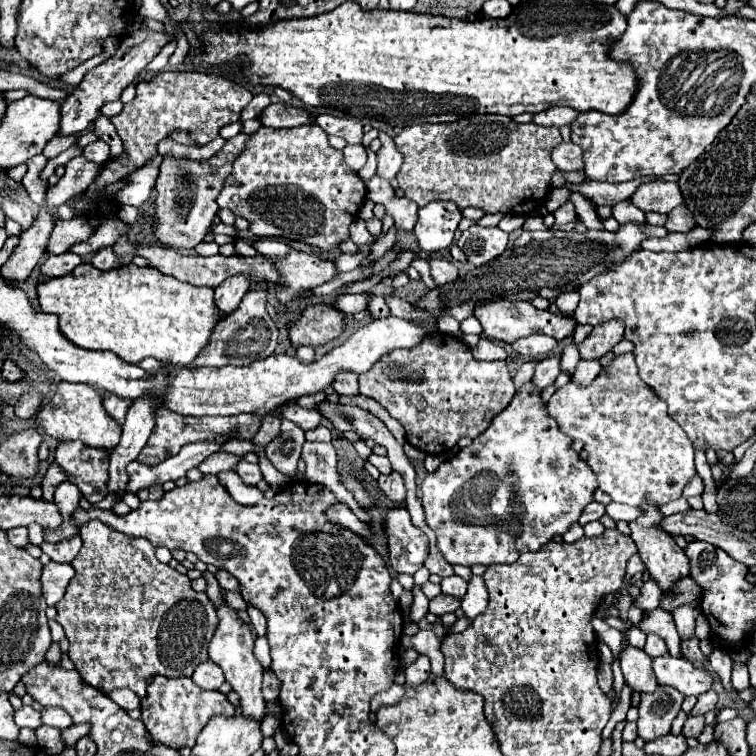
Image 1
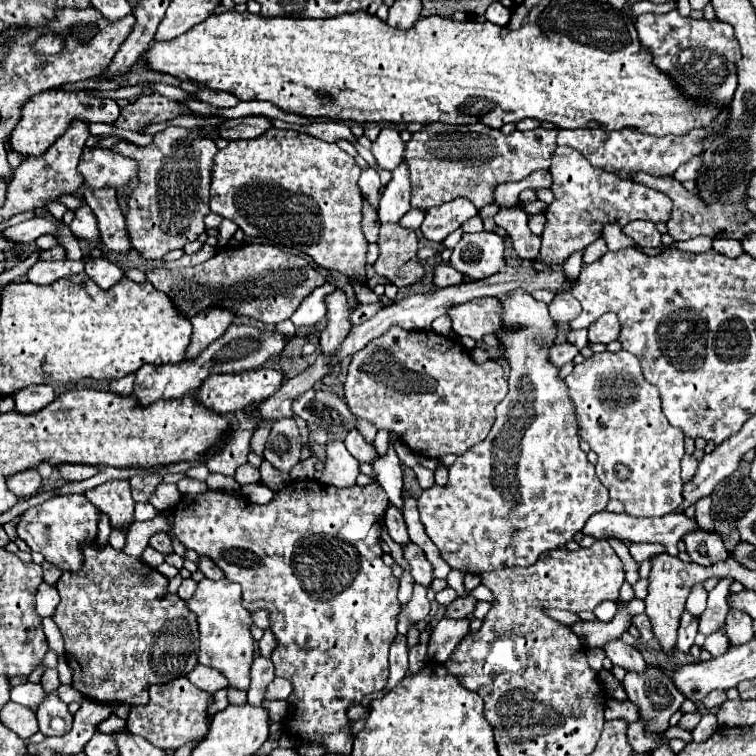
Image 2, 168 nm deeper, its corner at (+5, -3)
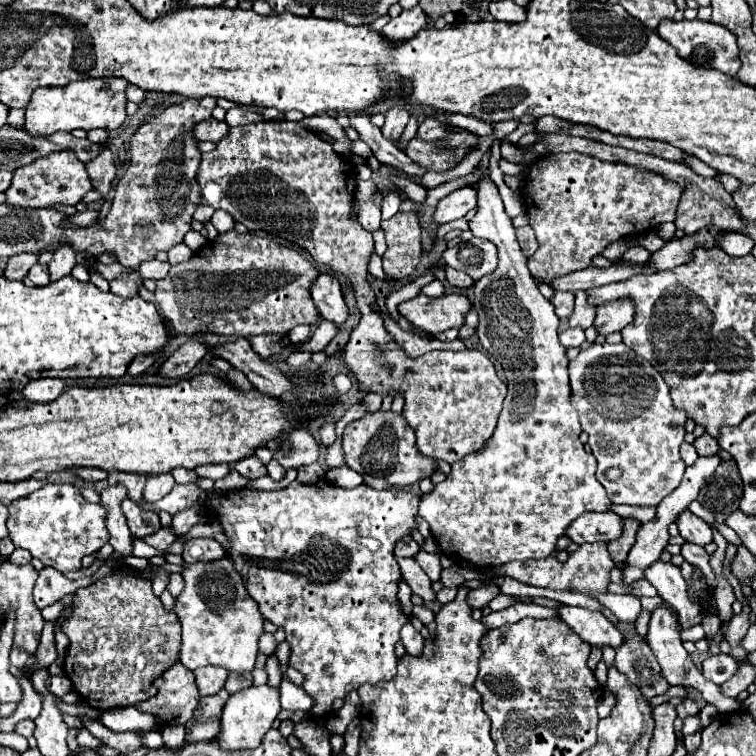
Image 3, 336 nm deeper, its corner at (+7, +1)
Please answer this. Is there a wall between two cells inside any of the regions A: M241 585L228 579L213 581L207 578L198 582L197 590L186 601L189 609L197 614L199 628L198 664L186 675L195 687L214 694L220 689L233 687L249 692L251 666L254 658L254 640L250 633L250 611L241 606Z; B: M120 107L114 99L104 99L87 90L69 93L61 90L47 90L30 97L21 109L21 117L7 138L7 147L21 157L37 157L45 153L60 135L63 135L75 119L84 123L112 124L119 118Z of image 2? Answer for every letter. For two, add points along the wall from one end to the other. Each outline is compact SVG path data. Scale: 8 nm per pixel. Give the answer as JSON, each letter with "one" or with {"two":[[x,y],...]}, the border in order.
{"A":{"two":[[198,664],[202,663],[216,668],[224,677],[228,686]]},"B":"one"}

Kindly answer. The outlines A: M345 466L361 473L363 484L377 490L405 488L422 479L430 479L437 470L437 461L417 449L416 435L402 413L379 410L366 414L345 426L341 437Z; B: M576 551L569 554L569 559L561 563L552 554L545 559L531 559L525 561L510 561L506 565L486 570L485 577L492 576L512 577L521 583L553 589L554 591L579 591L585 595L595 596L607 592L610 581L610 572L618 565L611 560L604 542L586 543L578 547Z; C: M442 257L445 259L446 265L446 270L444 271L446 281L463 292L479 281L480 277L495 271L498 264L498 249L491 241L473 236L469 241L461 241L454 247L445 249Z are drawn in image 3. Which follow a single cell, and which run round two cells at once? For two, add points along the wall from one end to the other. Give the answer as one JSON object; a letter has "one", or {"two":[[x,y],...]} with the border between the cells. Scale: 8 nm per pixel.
{"A":"one","B":"one","C":{"two":[[446,267],[451,266],[464,270],[475,281]]}}

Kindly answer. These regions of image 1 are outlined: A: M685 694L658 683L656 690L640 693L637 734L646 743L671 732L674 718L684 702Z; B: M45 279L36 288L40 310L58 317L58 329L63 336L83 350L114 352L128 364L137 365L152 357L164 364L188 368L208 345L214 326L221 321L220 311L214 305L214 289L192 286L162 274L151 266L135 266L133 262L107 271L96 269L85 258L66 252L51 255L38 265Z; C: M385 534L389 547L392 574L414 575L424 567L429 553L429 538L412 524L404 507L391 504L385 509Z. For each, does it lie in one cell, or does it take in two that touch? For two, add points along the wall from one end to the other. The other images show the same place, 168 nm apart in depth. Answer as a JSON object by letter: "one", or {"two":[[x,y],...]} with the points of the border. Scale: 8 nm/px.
{"A":"one","B":{"two":[[85,261],[76,265],[68,273],[45,279]]},"C":"one"}

